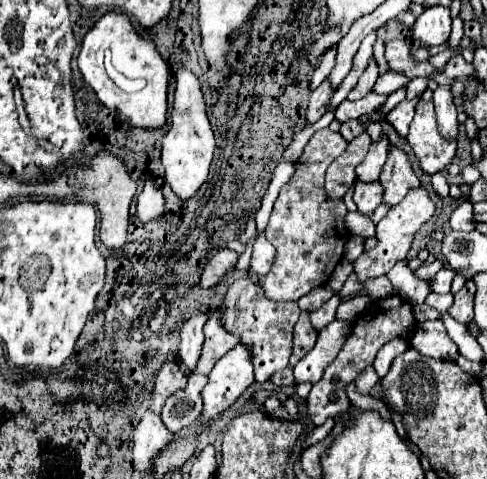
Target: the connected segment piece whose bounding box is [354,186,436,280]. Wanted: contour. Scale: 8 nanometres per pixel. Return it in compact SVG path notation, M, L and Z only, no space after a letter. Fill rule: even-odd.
M424 186L420 188L412 188L406 198L396 204L396 208L392 208L378 224L376 224L376 238L378 238L378 246L374 250L368 250L364 254L360 254L360 258L354 262L354 272L358 274L358 280L368 280L368 278L376 278L376 276L382 276L386 274L398 260L404 260L408 250L410 250L410 244L414 240L414 234L426 224L432 220L434 216L434 202L432 198L428 196L428 192L424 190Z

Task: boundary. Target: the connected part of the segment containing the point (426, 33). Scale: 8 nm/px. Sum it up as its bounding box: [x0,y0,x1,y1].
[412,6,450,46]

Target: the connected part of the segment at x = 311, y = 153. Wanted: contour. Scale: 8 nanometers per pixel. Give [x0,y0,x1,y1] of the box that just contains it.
[262,128,350,301]

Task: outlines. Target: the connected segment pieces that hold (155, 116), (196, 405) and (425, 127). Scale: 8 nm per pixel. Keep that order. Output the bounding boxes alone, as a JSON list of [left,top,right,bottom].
[[78,14,168,128],[162,374,206,434],[408,100,456,174]]

